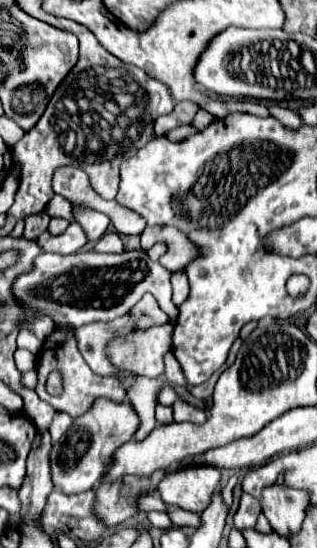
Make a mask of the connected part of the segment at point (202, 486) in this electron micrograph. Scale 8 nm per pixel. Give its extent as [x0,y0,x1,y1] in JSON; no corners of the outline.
[157,466,221,512]

